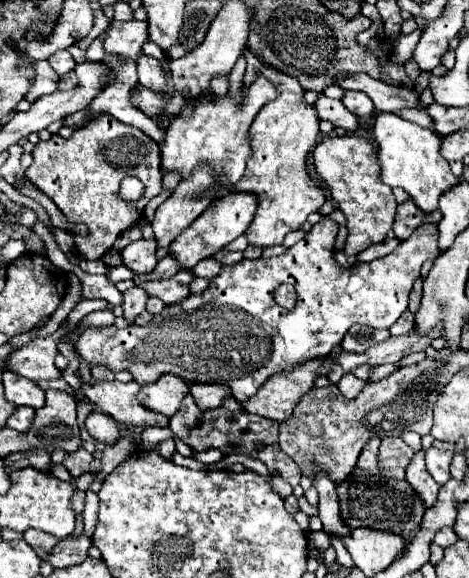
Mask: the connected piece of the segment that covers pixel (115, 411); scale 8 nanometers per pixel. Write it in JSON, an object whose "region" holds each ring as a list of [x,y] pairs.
{"region":[[[95,382],[93,386],[81,384],[85,398],[95,404],[97,410],[109,414],[111,418],[115,418],[117,422],[125,424],[125,426],[135,426],[135,428],[147,428],[147,426],[159,426],[159,428],[167,428],[169,420],[167,416],[161,416],[155,412],[147,410],[145,406],[139,404],[137,400],[137,392],[141,390],[141,386],[137,382]]]}

